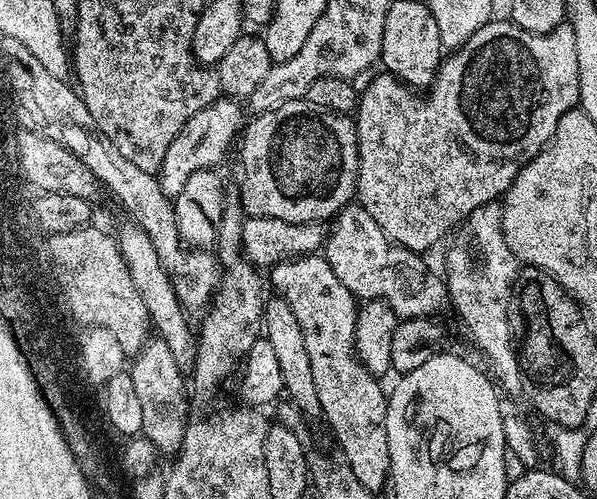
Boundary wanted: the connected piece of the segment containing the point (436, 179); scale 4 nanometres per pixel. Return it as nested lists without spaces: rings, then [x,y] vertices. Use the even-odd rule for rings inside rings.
[[[492,20],[485,23],[481,28],[477,28],[477,32],[473,32],[473,36],[469,36],[467,43],[458,52],[448,53],[442,59],[439,71],[435,73],[434,82],[426,91],[427,99],[418,98],[415,95],[418,93],[412,87],[405,85],[404,82],[400,82],[399,79],[386,72],[379,72],[379,75],[368,84],[367,94],[365,92],[359,94],[357,107],[357,115],[359,114],[359,118],[357,117],[357,129],[359,132],[359,153],[361,155],[359,175],[355,181],[358,205],[363,206],[365,212],[369,212],[369,216],[373,216],[373,220],[377,220],[377,224],[381,224],[381,232],[392,242],[404,246],[407,250],[424,252],[423,250],[429,249],[430,246],[437,245],[455,225],[456,229],[474,210],[490,202],[502,199],[503,195],[507,193],[507,189],[513,184],[513,180],[521,172],[524,164],[529,160],[533,160],[543,151],[544,144],[553,136],[561,116],[565,116],[565,112],[578,107],[577,43],[569,37],[569,30],[566,25],[558,26],[548,34],[525,36],[522,28],[516,22]],[[527,66],[529,69],[535,70],[535,78],[531,78]],[[439,94],[451,94],[451,150],[449,147],[443,146],[443,122],[445,118],[443,115],[437,114],[437,107],[440,106],[443,100]]]

